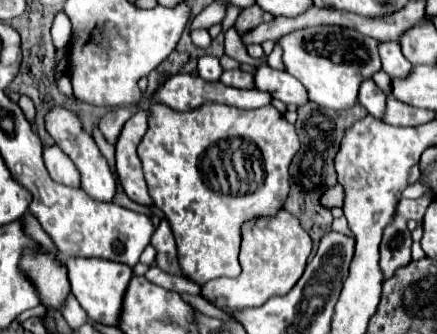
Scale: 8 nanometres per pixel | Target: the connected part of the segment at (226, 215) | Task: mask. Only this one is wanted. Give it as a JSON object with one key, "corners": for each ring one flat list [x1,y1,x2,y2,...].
{"corners":[[205,102,203,106,199,106,199,110,189,110,189,112,175,112,173,108,165,106,165,104,153,104,151,112,149,112,149,128,143,136,143,140,137,146,137,156,141,160,143,166,143,174,149,186,149,194,155,202,155,206,165,214,171,232,175,236,175,244,177,244,177,260,181,266,183,276,195,280,197,284,205,284,213,278,219,276,239,276,241,266,239,266,239,244,241,244,241,224,247,222,249,218,255,216,273,216,277,214,279,208,283,208,283,202,289,194,289,164,295,156,295,152,299,150,299,138,295,132,295,126,289,124,281,112,277,112,271,104,263,106,263,108,255,108,255,110,241,110,235,106,227,106,227,104,217,104,217,102]]}

